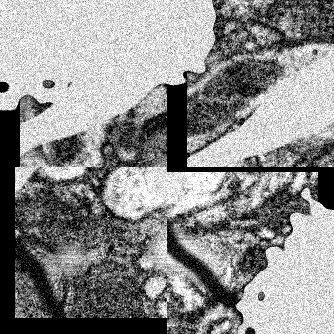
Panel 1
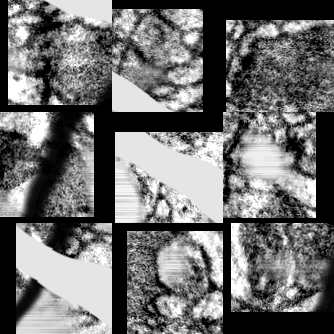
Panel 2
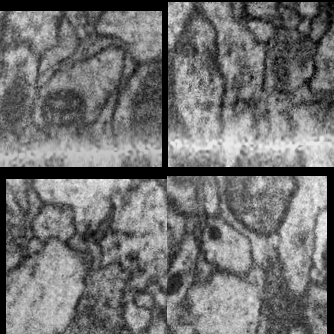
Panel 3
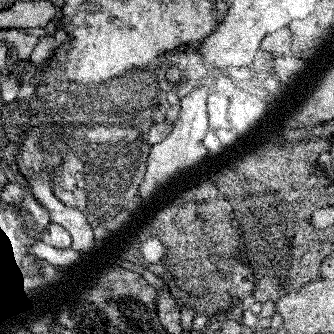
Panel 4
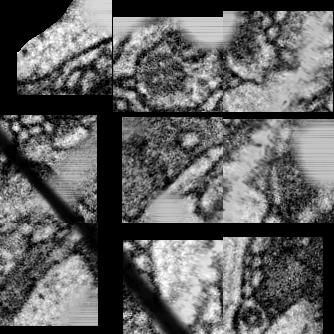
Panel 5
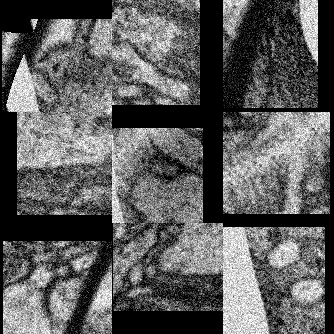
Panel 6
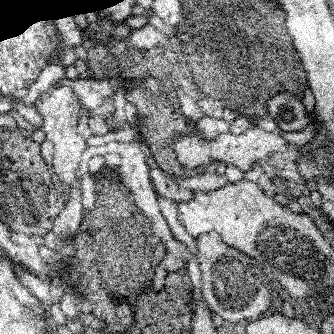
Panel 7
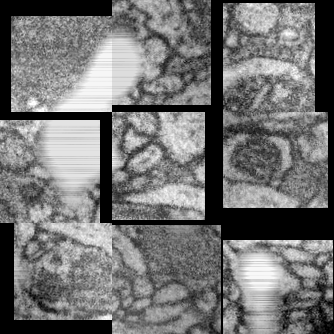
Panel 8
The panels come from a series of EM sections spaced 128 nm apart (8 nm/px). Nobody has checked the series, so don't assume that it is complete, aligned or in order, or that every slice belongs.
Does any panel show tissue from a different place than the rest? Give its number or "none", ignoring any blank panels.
3

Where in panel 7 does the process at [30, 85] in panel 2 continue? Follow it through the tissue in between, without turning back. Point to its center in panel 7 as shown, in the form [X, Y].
[59, 110]

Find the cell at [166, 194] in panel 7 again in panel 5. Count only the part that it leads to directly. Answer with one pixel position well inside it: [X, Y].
[218, 184]

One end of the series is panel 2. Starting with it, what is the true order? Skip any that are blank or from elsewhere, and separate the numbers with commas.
2, 8, 7, 5, 4, 6, 1

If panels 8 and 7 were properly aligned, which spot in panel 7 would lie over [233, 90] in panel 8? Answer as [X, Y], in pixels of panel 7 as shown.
[301, 236]

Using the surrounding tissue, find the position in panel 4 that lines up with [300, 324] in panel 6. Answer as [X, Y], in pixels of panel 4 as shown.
[327, 250]

